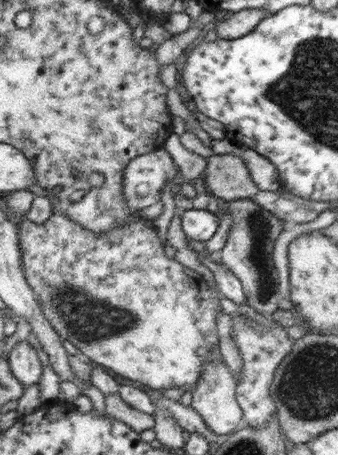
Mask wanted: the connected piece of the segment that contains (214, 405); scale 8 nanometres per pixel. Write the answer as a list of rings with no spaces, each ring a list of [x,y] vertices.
[[[206,363],[198,384],[190,391],[190,407],[215,435],[227,435],[241,424],[241,410],[233,398],[235,380],[223,364]]]

